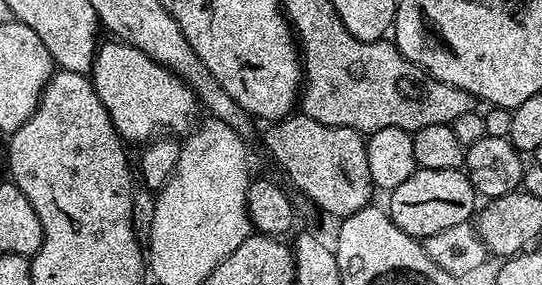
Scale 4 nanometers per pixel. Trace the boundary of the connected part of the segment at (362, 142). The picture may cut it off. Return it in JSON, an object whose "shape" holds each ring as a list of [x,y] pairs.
{"shape":[[[292,113],[268,127],[271,128],[263,135],[268,153],[287,174],[294,190],[311,200],[320,212],[346,217],[372,202],[367,140],[360,132],[348,127],[321,125],[321,121],[313,121],[313,117],[302,113]]]}

